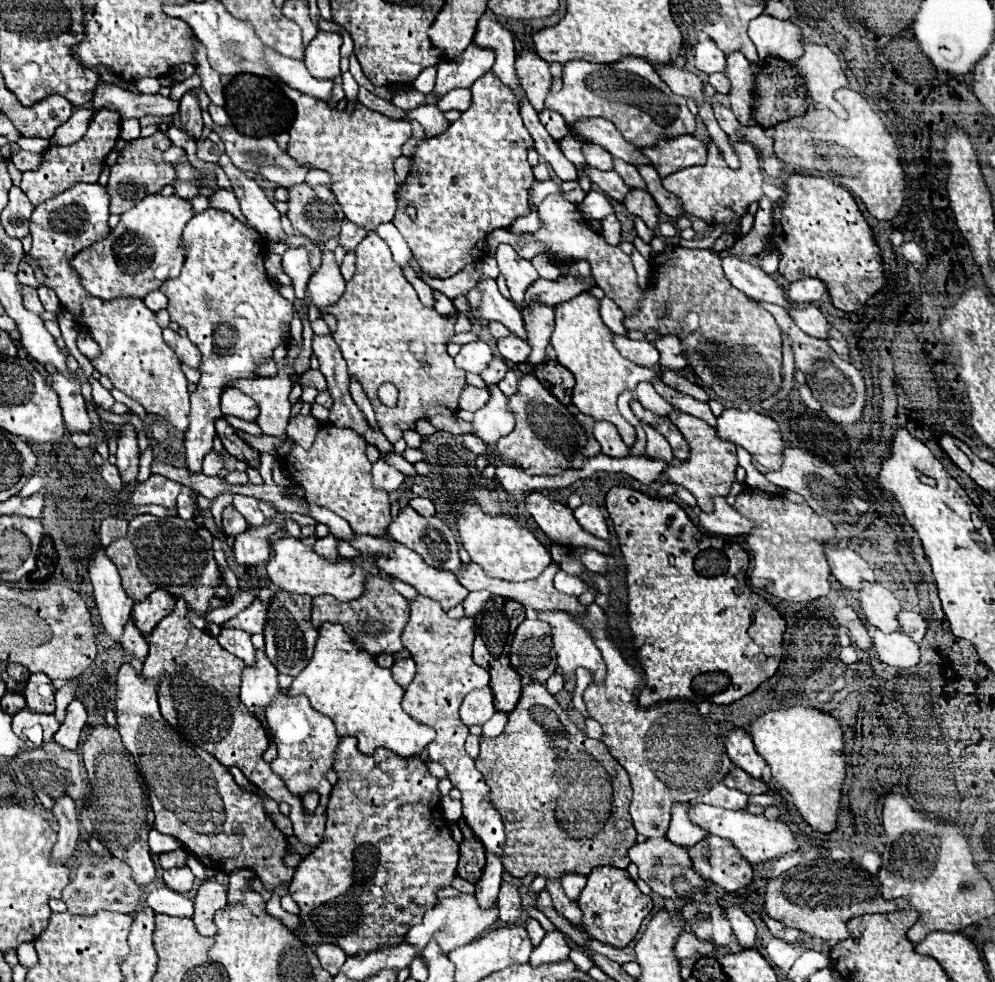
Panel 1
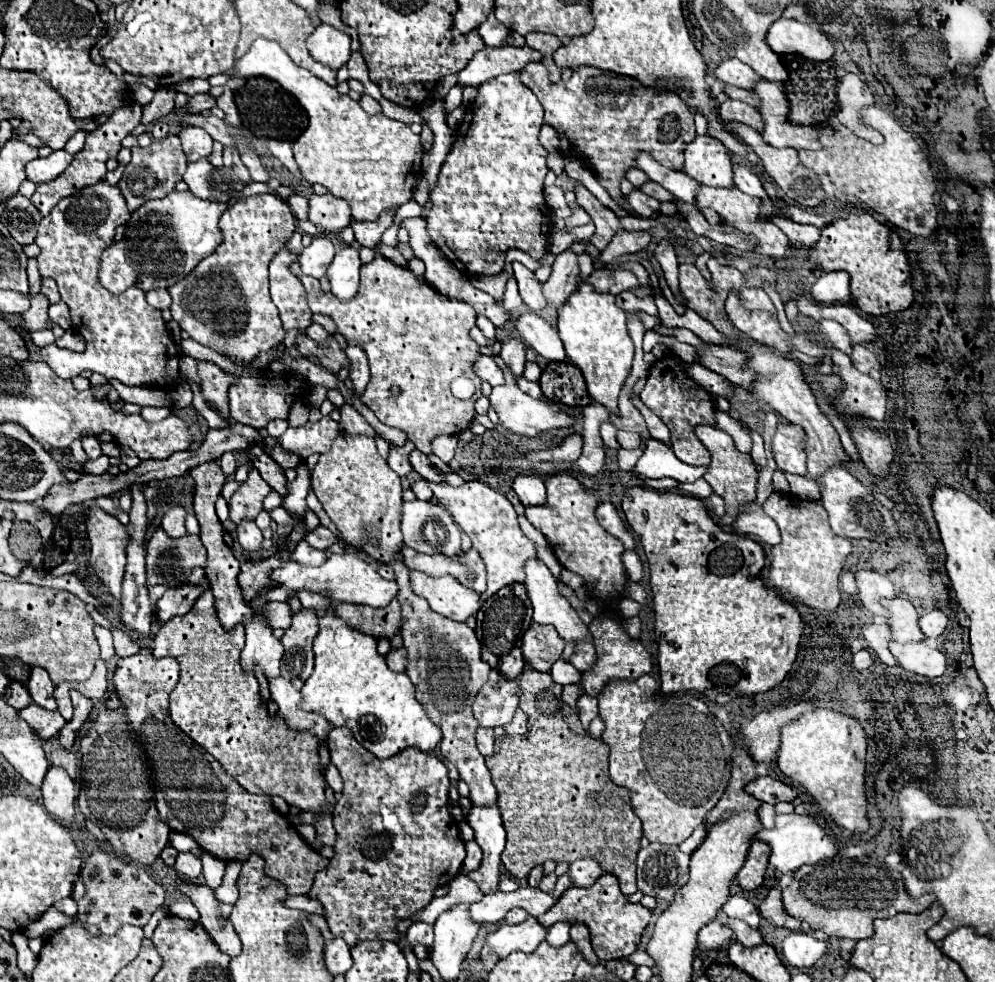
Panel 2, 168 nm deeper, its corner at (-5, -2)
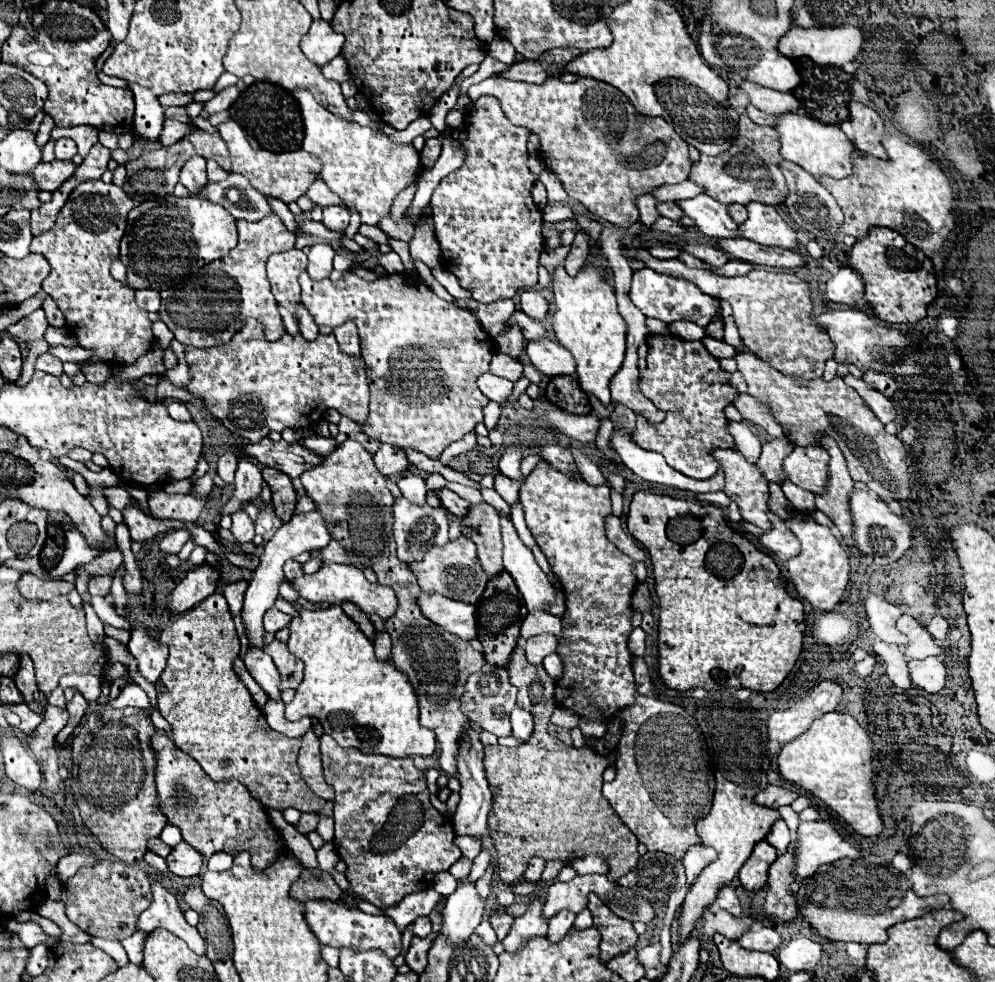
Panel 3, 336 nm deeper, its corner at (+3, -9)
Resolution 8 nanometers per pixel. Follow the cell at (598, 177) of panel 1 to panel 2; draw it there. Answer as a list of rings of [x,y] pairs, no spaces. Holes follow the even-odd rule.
[[[634,189],[626,195],[626,203],[630,205],[630,209],[640,215],[640,217],[650,217],[654,213],[658,213],[660,203],[648,195],[644,195],[640,189]]]

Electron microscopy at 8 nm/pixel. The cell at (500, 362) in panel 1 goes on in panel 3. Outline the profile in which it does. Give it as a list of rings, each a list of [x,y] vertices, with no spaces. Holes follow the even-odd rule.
[[[508,326],[506,332],[502,332],[496,340],[498,352],[508,354],[512,358],[520,358],[524,352],[524,336],[520,334],[520,330],[516,330],[516,326]]]

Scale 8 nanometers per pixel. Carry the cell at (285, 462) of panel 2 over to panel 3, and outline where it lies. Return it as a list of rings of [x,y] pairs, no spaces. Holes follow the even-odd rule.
[[[264,438],[258,444],[246,444],[242,450],[260,464],[276,468],[288,474],[290,478],[298,478],[304,470],[312,470],[312,466],[320,466],[320,462],[324,462],[320,454],[312,454],[312,450],[304,450],[300,442],[290,444],[284,440],[272,442],[270,438]]]

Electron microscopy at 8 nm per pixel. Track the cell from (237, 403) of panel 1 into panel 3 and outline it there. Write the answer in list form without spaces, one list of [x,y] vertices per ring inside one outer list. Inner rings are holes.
[[[250,318],[228,344],[202,350],[186,346],[186,362],[190,366],[192,380],[184,386],[184,390],[206,402],[208,410],[218,422],[248,442],[260,442],[270,432],[282,432],[284,428],[300,430],[304,426],[312,426],[330,408],[338,410],[356,424],[364,424],[368,418],[368,382],[364,376],[364,360],[360,356],[352,358],[350,354],[340,352],[334,334],[318,334],[318,338],[312,342],[304,340],[302,334],[284,334],[280,340],[268,342],[264,338],[264,326]]]

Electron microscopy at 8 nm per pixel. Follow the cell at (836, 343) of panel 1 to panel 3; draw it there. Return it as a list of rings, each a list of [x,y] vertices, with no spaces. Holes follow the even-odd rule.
[[[874,370],[864,372],[864,382],[866,382],[866,384],[870,384],[872,388],[876,388],[878,392],[886,394],[886,396],[892,396],[892,394],[898,390],[898,386],[896,386],[896,380],[894,380],[894,378],[884,376],[884,374],[878,374],[878,372],[874,372]]]

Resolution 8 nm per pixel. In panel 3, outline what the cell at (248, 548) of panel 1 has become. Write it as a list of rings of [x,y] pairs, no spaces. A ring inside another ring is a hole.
[[[238,510],[232,514],[232,534],[238,542],[252,542],[254,538],[254,522],[244,510]]]

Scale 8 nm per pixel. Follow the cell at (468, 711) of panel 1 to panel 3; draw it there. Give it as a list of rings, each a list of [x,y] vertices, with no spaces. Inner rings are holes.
[[[484,664],[478,672],[474,672],[466,686],[464,686],[464,694],[462,694],[462,712],[474,722],[480,724],[484,730],[496,734],[496,736],[510,736],[512,734],[512,726],[510,726],[510,712],[516,704],[516,686],[512,686],[508,682],[508,670],[500,668],[500,666],[492,666],[492,664]]]

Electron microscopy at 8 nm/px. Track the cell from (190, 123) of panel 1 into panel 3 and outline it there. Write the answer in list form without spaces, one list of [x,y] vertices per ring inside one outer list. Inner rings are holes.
[[[200,156],[190,158],[180,172],[180,182],[190,190],[190,194],[198,194],[208,184],[206,160]]]

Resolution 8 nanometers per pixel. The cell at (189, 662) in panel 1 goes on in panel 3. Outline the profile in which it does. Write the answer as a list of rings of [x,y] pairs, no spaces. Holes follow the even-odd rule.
[[[212,594],[202,600],[202,606],[188,610],[188,614],[178,616],[166,630],[160,632],[160,642],[170,648],[166,668],[160,680],[166,686],[166,692],[158,694],[158,708],[160,714],[172,726],[172,740],[174,744],[190,754],[212,780],[222,778],[236,778],[240,780],[250,794],[260,800],[266,808],[286,810],[296,808],[300,812],[320,812],[326,804],[322,798],[312,794],[306,782],[300,776],[296,758],[300,750],[300,738],[286,738],[284,734],[272,730],[266,724],[262,710],[252,700],[248,688],[240,682],[234,672],[234,660],[240,654],[240,640],[228,610],[228,602],[222,594]]]

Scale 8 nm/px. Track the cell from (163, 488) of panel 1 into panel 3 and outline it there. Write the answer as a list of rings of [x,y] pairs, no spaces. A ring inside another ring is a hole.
[[[186,528],[170,530],[170,532],[166,532],[166,536],[160,540],[160,550],[162,550],[164,554],[178,554],[188,540],[190,540],[190,532],[188,532]]]

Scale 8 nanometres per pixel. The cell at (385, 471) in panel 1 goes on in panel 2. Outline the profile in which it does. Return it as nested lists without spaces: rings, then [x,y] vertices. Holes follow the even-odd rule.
[[[406,441],[406,445],[402,445],[402,447],[392,447],[392,449],[390,449],[388,465],[390,465],[392,471],[394,471],[396,475],[400,475],[400,477],[406,477],[406,475],[412,471],[412,467],[410,467],[410,463],[408,463],[408,453],[410,453],[408,447],[414,447],[414,445],[408,445],[408,441]]]

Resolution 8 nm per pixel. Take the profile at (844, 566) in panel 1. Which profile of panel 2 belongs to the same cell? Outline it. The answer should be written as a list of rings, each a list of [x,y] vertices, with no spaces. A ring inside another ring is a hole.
[[[858,569],[854,573],[854,579],[858,585],[858,595],[860,595],[862,605],[876,615],[884,615],[884,609],[880,607],[880,597],[894,597],[896,595],[888,577],[878,571]]]

